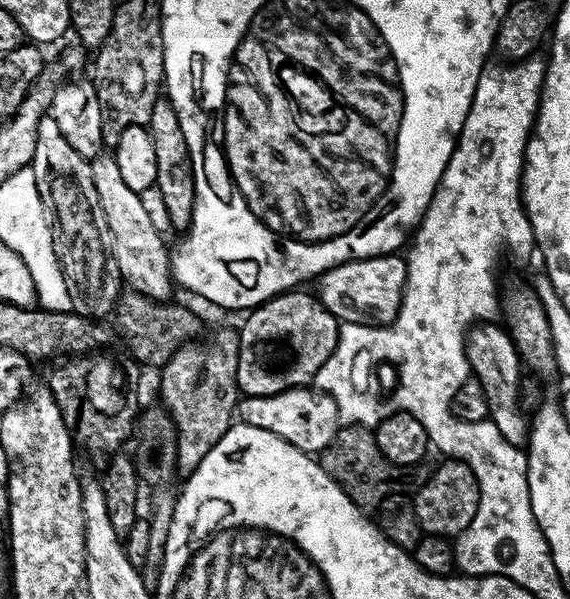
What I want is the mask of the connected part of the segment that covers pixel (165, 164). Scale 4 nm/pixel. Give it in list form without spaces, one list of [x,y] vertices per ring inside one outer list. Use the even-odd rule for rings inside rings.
[[[157,97],[152,111],[146,119],[146,129],[150,140],[154,140],[154,161],[158,164],[158,176],[155,186],[162,192],[162,200],[170,211],[172,230],[187,231],[192,224],[192,209],[196,199],[194,188],[194,164],[190,156],[190,144],[186,144],[186,135],[182,132],[182,124],[178,124],[178,112],[174,112],[172,103],[167,97]]]

